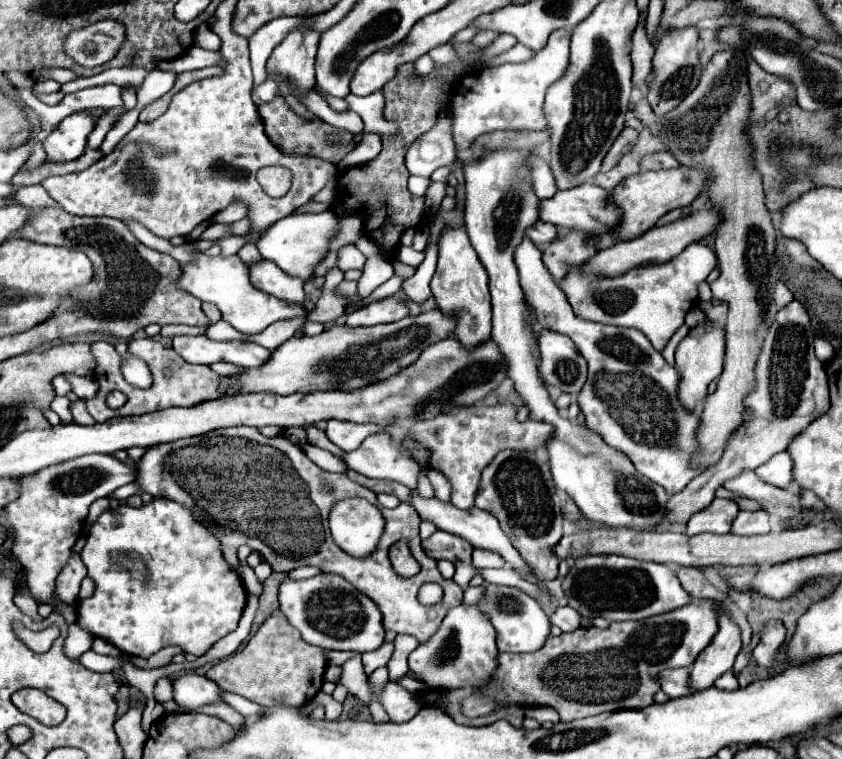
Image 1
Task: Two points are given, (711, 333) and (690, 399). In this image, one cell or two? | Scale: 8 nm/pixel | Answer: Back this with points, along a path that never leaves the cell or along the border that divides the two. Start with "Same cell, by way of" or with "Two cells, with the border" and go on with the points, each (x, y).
Same cell, by way of (691, 365)

